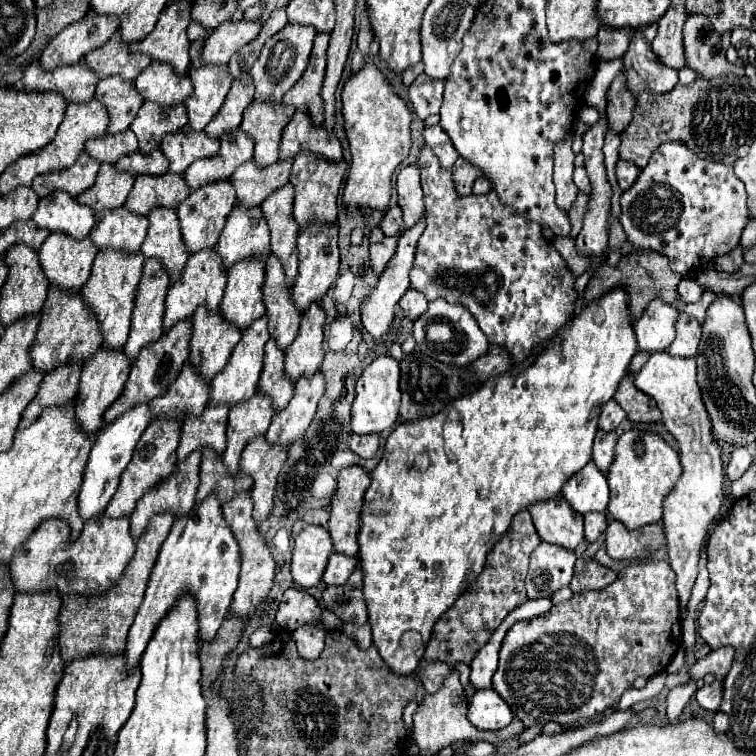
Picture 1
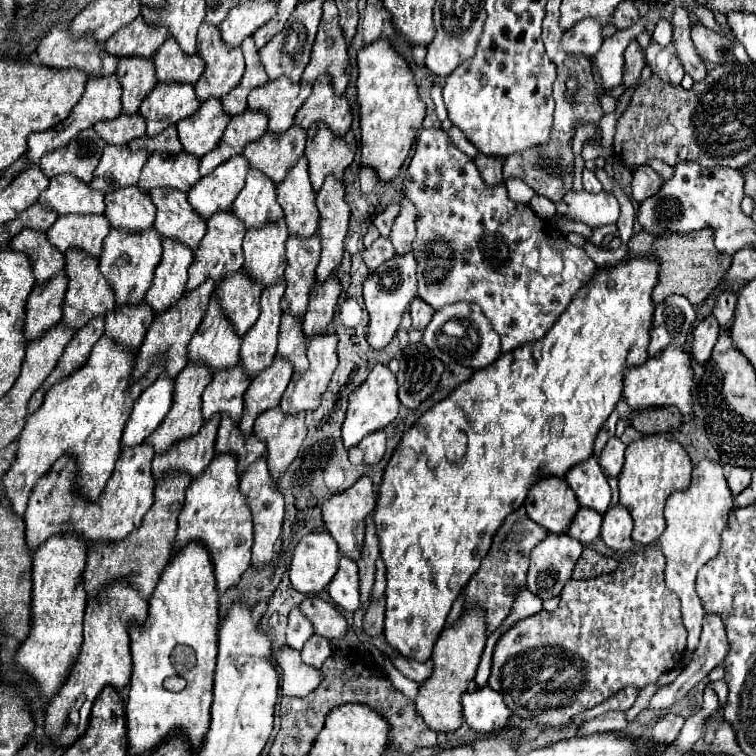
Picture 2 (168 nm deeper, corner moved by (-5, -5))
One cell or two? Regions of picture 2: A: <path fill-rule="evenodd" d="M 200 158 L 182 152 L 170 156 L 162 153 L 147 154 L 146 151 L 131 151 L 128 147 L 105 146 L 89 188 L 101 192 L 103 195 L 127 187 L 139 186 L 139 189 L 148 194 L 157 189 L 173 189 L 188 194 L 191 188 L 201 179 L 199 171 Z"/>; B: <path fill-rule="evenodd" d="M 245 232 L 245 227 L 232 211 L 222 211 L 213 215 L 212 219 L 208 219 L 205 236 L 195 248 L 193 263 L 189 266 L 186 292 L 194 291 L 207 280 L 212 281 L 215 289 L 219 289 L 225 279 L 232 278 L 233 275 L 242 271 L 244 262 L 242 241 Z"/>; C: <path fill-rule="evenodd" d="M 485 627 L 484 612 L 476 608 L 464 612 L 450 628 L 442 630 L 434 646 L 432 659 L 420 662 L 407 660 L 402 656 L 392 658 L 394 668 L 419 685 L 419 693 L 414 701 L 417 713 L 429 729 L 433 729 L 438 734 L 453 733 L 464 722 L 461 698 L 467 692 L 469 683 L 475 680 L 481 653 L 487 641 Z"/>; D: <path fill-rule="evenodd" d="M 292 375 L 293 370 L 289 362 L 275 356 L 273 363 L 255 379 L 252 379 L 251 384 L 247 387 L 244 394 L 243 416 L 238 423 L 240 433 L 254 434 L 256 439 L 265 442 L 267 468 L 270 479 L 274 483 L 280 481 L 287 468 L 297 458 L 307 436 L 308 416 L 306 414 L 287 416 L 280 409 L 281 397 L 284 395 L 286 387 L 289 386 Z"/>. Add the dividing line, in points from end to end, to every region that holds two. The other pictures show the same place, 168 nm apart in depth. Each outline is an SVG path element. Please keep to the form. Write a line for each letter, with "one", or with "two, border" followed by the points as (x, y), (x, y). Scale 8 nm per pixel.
A: two, border (150, 155), (140, 170), (137, 179), (138, 185)
B: one
C: two, border (432, 659), (432, 673), (420, 686)
D: two, border (279, 407), (276, 406), (265, 410), (255, 420), (252, 433)

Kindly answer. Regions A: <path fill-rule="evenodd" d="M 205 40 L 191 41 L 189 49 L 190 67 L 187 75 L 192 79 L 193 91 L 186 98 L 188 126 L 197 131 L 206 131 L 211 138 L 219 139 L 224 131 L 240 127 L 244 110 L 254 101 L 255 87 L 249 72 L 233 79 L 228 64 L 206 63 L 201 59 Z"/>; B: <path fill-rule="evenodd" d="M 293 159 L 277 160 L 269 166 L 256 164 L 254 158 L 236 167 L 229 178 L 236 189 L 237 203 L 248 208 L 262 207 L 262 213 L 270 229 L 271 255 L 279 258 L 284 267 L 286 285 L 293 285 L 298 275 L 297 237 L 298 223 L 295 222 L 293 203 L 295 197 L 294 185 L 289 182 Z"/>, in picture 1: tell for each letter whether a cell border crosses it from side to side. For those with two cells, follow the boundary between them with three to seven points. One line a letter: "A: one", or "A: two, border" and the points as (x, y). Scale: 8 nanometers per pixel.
A: two, border (233, 79), (221, 106), (203, 128), (204, 130)
B: two, border (288, 182), (278, 189), (274, 189), (263, 200), (261, 205)

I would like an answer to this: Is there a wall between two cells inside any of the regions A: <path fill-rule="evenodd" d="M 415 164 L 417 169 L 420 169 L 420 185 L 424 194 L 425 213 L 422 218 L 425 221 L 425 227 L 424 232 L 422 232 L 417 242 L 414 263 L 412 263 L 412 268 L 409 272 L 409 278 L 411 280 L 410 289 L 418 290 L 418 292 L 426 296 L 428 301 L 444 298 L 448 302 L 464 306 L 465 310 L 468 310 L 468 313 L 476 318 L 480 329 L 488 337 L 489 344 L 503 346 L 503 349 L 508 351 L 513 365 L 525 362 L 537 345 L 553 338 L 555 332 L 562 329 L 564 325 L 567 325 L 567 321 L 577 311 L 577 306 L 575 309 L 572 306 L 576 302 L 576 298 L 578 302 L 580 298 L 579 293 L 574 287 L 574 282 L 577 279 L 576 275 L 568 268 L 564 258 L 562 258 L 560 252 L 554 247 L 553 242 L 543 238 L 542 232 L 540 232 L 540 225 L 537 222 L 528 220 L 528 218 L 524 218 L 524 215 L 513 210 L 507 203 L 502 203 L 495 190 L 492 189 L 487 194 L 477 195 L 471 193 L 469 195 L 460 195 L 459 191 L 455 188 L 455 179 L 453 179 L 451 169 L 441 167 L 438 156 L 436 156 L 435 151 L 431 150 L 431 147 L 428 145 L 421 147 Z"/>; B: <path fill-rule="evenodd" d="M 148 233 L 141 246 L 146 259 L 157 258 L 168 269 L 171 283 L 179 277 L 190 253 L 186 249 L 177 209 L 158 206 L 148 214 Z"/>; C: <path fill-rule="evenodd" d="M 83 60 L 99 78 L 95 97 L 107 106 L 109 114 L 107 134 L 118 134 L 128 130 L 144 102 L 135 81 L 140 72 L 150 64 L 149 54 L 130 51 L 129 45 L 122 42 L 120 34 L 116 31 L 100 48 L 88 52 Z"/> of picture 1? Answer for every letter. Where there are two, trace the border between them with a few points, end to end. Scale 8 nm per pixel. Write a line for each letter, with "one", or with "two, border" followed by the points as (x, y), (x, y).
A: one
B: one
C: two, border (99, 79), (108, 75), (118, 74), (134, 81)

